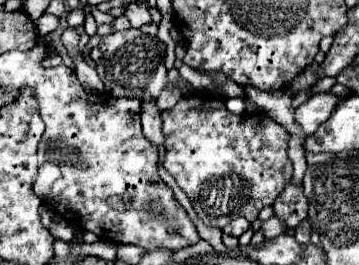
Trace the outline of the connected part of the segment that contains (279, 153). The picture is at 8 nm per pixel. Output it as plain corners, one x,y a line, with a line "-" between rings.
213,93
205,95
185,95
177,101
175,107
165,109
161,113
163,119
163,135
165,135
165,159
163,167
175,177
177,185
189,197
195,213
207,227
221,229
227,221
235,217
245,217
253,223
259,211
265,205
273,205
275,197
283,191
287,181
293,175
291,161
287,157
287,141
289,133
285,127
275,123
271,117
263,113
255,113
255,119
249,115
233,115
225,107
225,95

